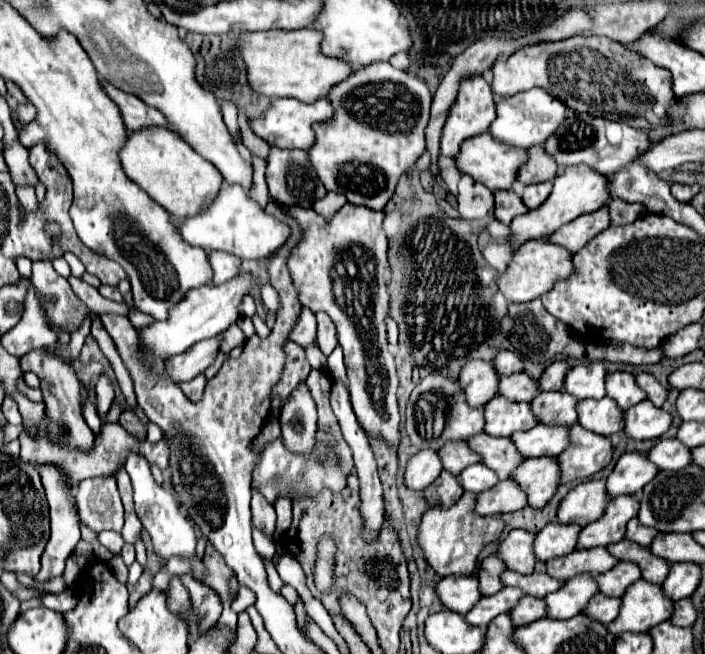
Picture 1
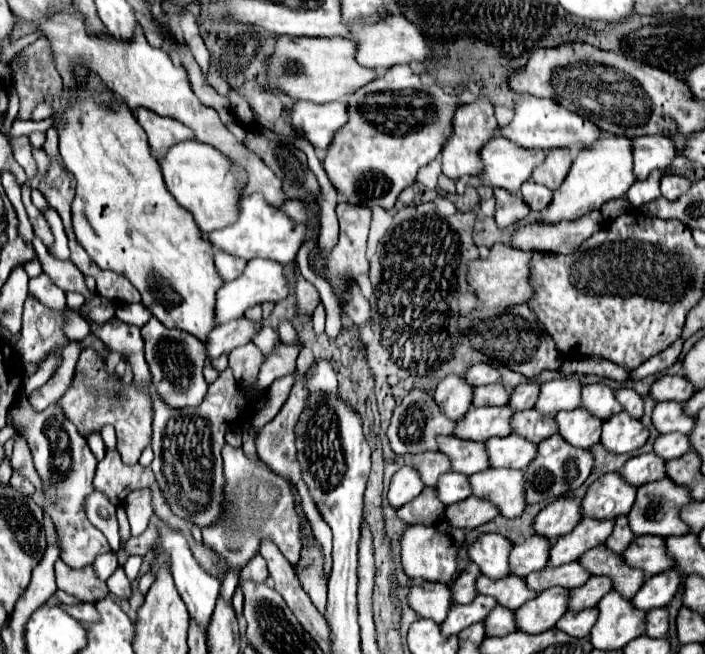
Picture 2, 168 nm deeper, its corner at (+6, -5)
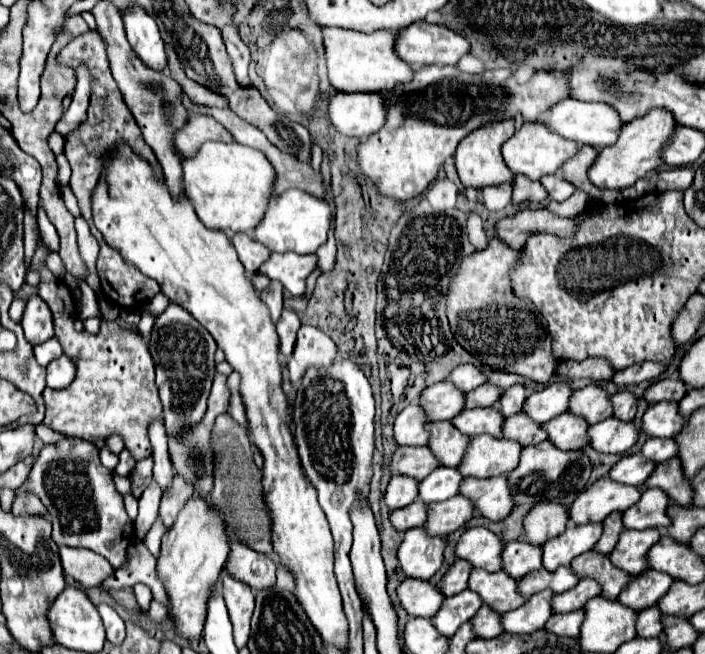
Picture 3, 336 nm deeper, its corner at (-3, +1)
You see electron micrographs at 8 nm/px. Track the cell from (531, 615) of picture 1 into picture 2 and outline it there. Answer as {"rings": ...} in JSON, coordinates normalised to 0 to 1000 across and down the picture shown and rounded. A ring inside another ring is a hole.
{"rings":[[[704,927],[689,945],[687,945],[689,972],[718,972],[732,963],[729,954],[729,936],[715,933],[715,927]]]}

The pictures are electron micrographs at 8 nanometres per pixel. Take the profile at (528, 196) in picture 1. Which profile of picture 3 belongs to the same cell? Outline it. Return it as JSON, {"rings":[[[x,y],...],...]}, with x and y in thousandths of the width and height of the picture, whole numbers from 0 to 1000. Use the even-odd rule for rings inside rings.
{"rings":[[[790,266],[770,269],[765,278],[773,284],[773,291],[776,291],[779,303],[782,303],[782,306],[790,306],[790,309],[804,306],[804,303],[816,294],[816,284],[813,284],[813,281],[807,281],[804,275],[799,275],[799,272],[796,272],[796,269],[790,269]]]}

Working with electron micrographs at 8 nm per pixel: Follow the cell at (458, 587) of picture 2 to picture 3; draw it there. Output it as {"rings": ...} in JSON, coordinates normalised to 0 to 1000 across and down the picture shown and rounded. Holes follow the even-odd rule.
{"rings":[[[648,853],[645,862],[643,862],[643,865],[637,869],[637,875],[631,878],[631,893],[628,893],[626,905],[628,905],[631,911],[643,911],[643,908],[651,908],[651,905],[657,905],[660,899],[665,899],[662,890],[665,890],[668,872],[671,872],[671,865],[668,865],[662,856]]]}

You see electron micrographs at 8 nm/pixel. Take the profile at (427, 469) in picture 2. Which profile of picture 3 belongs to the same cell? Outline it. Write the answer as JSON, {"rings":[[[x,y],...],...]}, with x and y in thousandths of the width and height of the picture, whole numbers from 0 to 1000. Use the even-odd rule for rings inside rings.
{"rings":[[[566,682],[555,706],[557,725],[577,725],[594,737],[617,716],[623,716],[623,703],[614,697],[609,682]]]}

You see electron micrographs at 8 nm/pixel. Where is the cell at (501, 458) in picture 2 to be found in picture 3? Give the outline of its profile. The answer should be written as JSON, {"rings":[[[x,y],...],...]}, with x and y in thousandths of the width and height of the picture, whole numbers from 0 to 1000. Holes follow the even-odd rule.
{"rings":[[[671,667],[662,694],[651,713],[657,728],[708,728],[733,716],[739,700],[739,679],[702,667]]]}

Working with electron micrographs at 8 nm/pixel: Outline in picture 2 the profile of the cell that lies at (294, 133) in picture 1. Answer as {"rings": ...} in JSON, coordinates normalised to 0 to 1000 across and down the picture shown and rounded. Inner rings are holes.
{"rings":[[[423,153],[414,165],[414,193],[445,223],[462,229],[471,220],[474,205],[494,187],[494,156],[448,159]]]}

